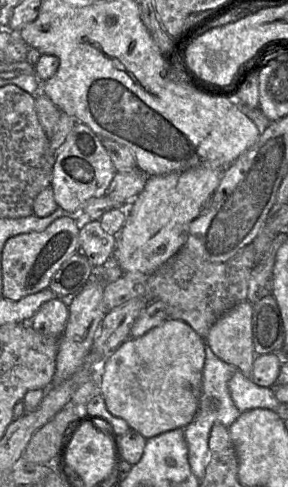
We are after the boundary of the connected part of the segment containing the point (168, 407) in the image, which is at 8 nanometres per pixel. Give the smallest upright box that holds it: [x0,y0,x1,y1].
[99,319,205,439]

